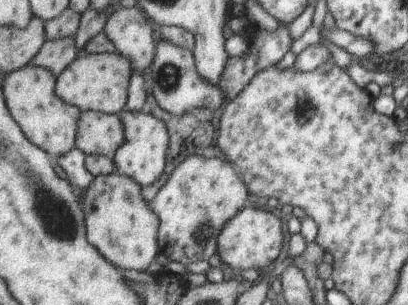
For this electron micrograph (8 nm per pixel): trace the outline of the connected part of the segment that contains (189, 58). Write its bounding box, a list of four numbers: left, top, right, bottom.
[148,40,226,116]

